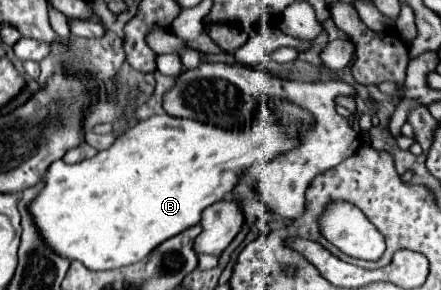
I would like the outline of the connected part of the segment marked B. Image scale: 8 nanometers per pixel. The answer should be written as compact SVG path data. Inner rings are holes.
M284 102L274 106L274 110L272 106L262 104L254 124L236 132L206 126L196 120L172 118L168 114L150 116L148 120L126 130L110 148L98 152L90 160L82 160L78 164L56 160L46 172L46 186L28 206L34 226L38 234L42 234L46 246L70 262L82 262L88 270L114 270L140 262L164 240L184 232L190 226L196 226L202 212L214 202L222 200L236 186L240 172L252 164L266 164L294 146L294 132L290 132L286 124L278 122L278 112L286 120L310 118L310 114L304 110Z

